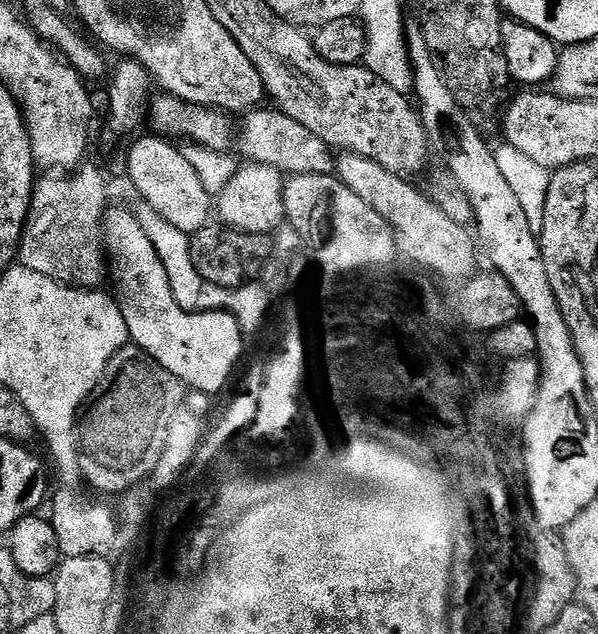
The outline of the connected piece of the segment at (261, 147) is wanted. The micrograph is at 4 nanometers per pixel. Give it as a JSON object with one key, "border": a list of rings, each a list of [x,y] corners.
{"border":[[[260,106],[242,117],[243,125],[237,128],[238,155],[252,164],[273,166],[277,171],[291,176],[305,174],[321,174],[330,176],[336,171],[337,156],[331,145],[326,144],[313,130],[301,126],[297,118],[289,118],[289,114],[279,111],[278,107]]]}

